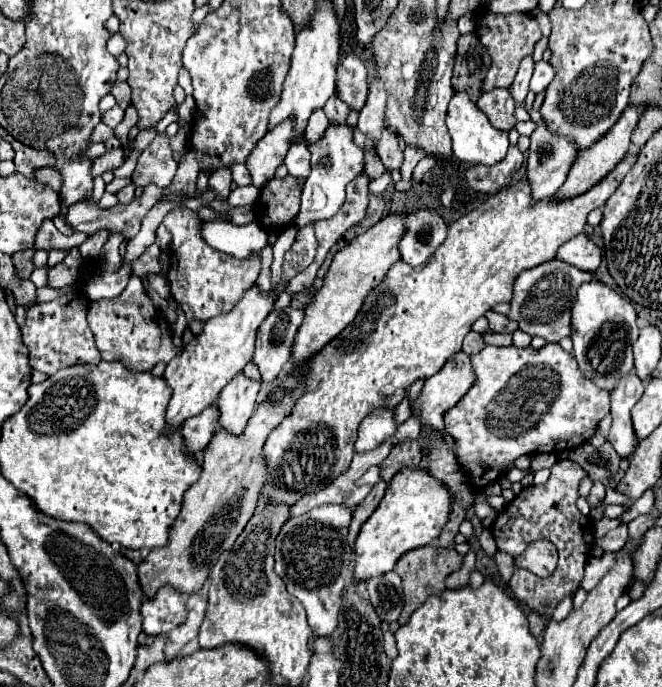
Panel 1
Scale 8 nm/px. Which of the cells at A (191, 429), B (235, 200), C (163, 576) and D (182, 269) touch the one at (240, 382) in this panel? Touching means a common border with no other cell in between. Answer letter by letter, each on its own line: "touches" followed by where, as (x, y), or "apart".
A: touches (216, 416)
B: apart
C: touches (245, 426)
D: apart

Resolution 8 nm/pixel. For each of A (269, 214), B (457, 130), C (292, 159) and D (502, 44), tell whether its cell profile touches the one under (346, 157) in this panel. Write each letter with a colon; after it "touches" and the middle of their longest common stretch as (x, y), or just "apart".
A: touches (299, 201)
B: apart
C: touches (309, 150)
D: apart

